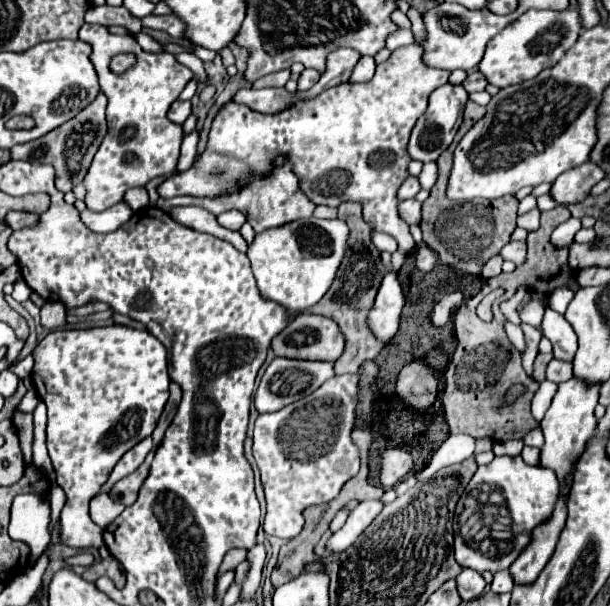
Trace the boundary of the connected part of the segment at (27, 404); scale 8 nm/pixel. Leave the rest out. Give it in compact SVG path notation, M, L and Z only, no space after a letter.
M27 391L27 395L21 399L21 403L17 405L17 411L21 411L21 413L31 413L35 407L37 407L37 403L39 403L39 397L37 397L37 393L35 391Z

